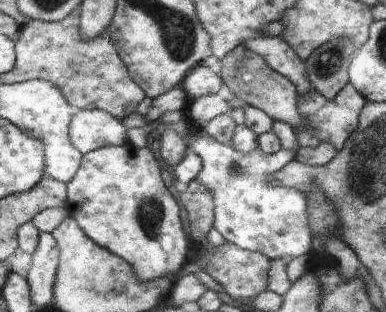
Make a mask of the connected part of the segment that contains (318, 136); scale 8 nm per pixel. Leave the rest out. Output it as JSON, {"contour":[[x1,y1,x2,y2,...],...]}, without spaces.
{"contour":[[350,81,332,100,321,95,313,87,306,94,298,93,297,109,303,121,302,124,294,127,298,147,316,148,319,144,329,142,338,152,350,135,358,129,363,105,365,105,365,96]]}

